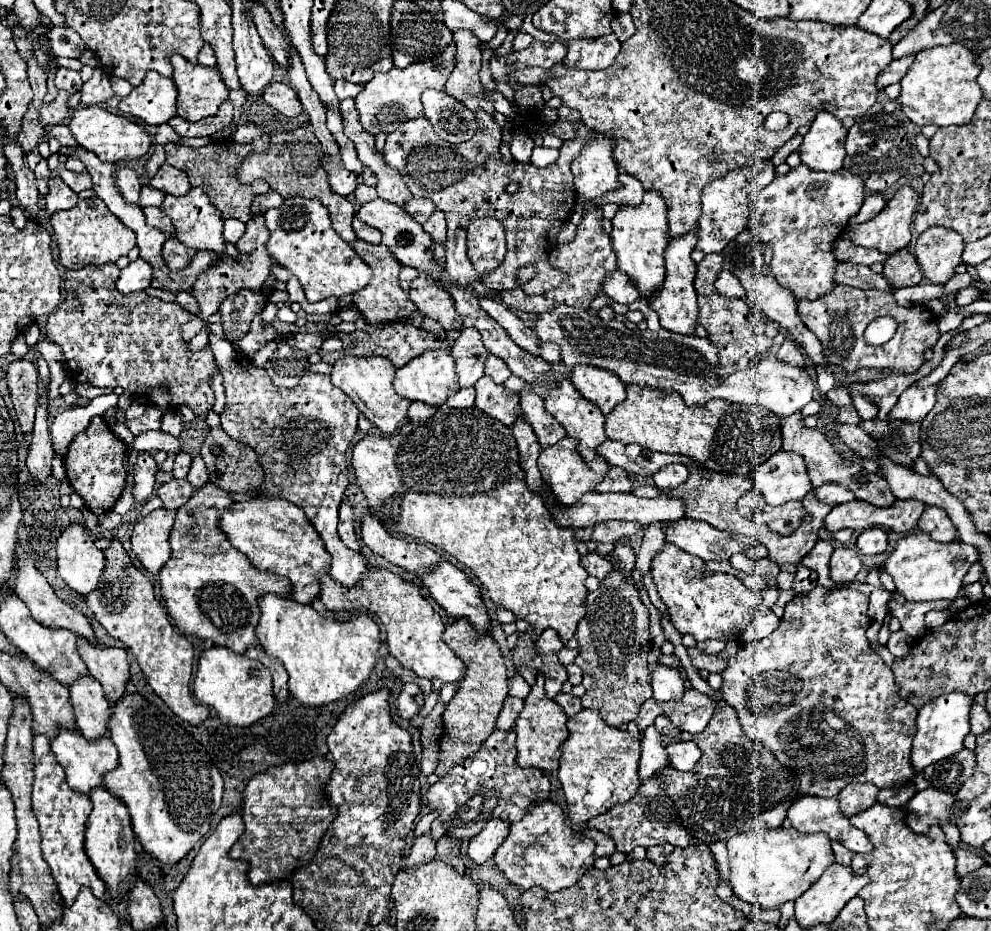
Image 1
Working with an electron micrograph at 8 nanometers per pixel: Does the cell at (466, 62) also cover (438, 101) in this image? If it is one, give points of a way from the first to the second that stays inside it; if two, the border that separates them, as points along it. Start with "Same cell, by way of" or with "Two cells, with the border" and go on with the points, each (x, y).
Two cells, with the border (445, 91), (449, 96), (453, 96), (454, 99), (465, 104), (474, 113)

